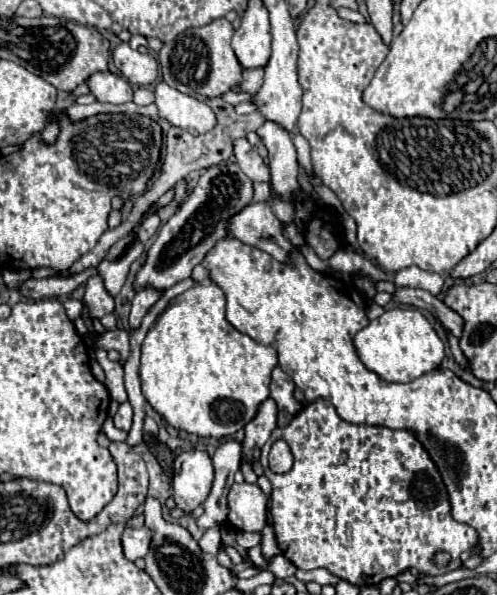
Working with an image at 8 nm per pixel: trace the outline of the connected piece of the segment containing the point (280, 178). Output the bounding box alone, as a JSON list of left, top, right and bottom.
[257,121,299,199]

